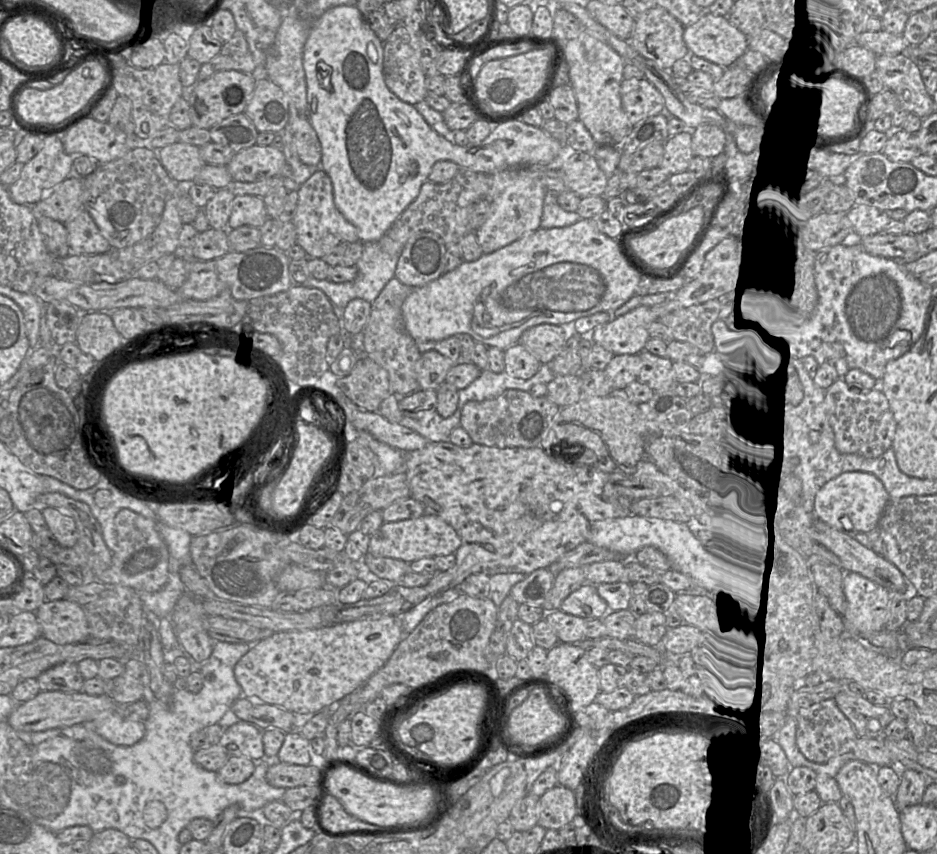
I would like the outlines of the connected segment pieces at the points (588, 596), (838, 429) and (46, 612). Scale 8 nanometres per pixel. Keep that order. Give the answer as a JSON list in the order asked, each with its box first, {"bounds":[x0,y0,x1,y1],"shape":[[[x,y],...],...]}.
[{"bounds":[557,584,609,619],"shape":[[[585,584],[571,593],[557,610],[583,619],[597,619],[604,617],[609,607],[600,597],[596,585]]]},{"bounds":[825,377,896,457],"shape":[[[838,377],[825,389],[825,410],[841,453],[877,457],[892,448],[896,420],[889,401],[879,386],[860,390]]]},{"bounds":[35,599,89,644],"shape":[[[66,599],[45,600],[35,611],[40,635],[56,644],[70,644],[89,637],[84,607]]]}]

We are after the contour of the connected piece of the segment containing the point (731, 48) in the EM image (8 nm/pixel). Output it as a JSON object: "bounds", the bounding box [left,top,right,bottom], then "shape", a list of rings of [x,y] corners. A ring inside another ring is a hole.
{"bounds":[683,12,748,67],"shape":[[[705,12],[697,22],[684,27],[683,40],[689,52],[721,67],[729,67],[748,49],[748,37],[734,27],[727,17]]]}

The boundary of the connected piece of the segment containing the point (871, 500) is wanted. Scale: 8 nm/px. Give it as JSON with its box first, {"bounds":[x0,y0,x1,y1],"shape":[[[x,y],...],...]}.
{"bounds":[815,471,891,532],"shape":[[[846,471],[823,484],[815,495],[817,518],[844,532],[864,532],[875,528],[891,497],[882,481],[864,471]]]}

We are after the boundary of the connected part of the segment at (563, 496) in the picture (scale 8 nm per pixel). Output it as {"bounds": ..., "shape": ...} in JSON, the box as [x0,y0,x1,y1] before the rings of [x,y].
{"bounds":[326,442,633,623],"shape":[[[430,442],[428,443],[424,448],[421,449],[417,449],[414,451],[406,451],[405,453],[403,453],[403,456],[401,457],[401,461],[399,463],[399,467],[390,475],[384,475],[384,476],[380,476],[380,477],[374,477],[372,479],[369,479],[367,482],[365,482],[359,489],[352,491],[352,493],[346,494],[342,500],[342,503],[337,511],[337,513],[335,514],[334,518],[332,519],[332,527],[326,527],[326,529],[328,528],[336,528],[342,532],[344,532],[345,534],[349,535],[355,531],[357,531],[359,529],[359,526],[362,522],[362,520],[371,512],[376,511],[376,510],[383,510],[386,507],[388,507],[389,505],[391,505],[392,503],[394,503],[395,501],[405,498],[405,497],[412,497],[415,500],[421,502],[427,510],[426,514],[436,514],[438,515],[440,518],[442,518],[443,520],[445,520],[447,523],[449,523],[454,530],[456,531],[456,533],[458,534],[458,536],[460,537],[461,540],[461,546],[459,547],[459,549],[457,549],[457,551],[455,552],[455,557],[456,557],[456,564],[449,570],[445,571],[445,572],[438,572],[436,573],[433,578],[424,586],[420,586],[420,587],[412,587],[412,588],[405,588],[405,587],[401,587],[401,586],[396,586],[390,590],[388,593],[377,597],[377,598],[373,598],[370,600],[360,600],[357,603],[353,604],[353,605],[343,605],[344,607],[340,607],[337,610],[337,616],[335,616],[335,623],[345,623],[345,622],[350,622],[350,621],[355,621],[355,620],[362,620],[365,618],[381,618],[384,616],[396,616],[399,615],[401,613],[405,613],[408,610],[410,610],[411,608],[413,608],[414,606],[416,606],[417,604],[419,604],[420,602],[422,602],[423,600],[425,600],[426,598],[439,594],[445,590],[448,589],[457,589],[460,584],[470,575],[473,574],[487,574],[489,576],[495,575],[495,574],[506,574],[506,573],[532,573],[533,571],[536,571],[538,569],[547,569],[549,568],[553,563],[557,562],[562,556],[564,556],[566,553],[568,553],[569,551],[573,550],[574,548],[576,548],[578,545],[580,545],[581,543],[583,543],[584,541],[586,541],[587,536],[588,536],[588,532],[589,529],[591,527],[591,525],[593,523],[595,523],[596,521],[600,521],[600,520],[605,520],[605,519],[613,519],[613,518],[622,518],[622,517],[628,517],[633,515],[631,512],[631,508],[630,505],[632,504],[632,501],[630,501],[627,498],[621,497],[621,496],[606,496],[605,492],[604,492],[604,487],[606,485],[606,483],[609,481],[609,479],[611,479],[612,474],[615,471],[604,471],[604,470],[584,470],[584,469],[580,469],[577,466],[573,466],[570,465],[569,463],[567,463],[566,461],[561,459],[561,453],[558,453],[558,451],[560,450],[560,448],[554,448],[551,450],[552,454],[548,455],[546,450],[544,450],[543,448],[496,448],[496,447],[489,447],[489,446],[485,446],[485,445],[481,445],[481,444],[472,444],[470,446],[458,446],[455,445],[451,442]]]}

